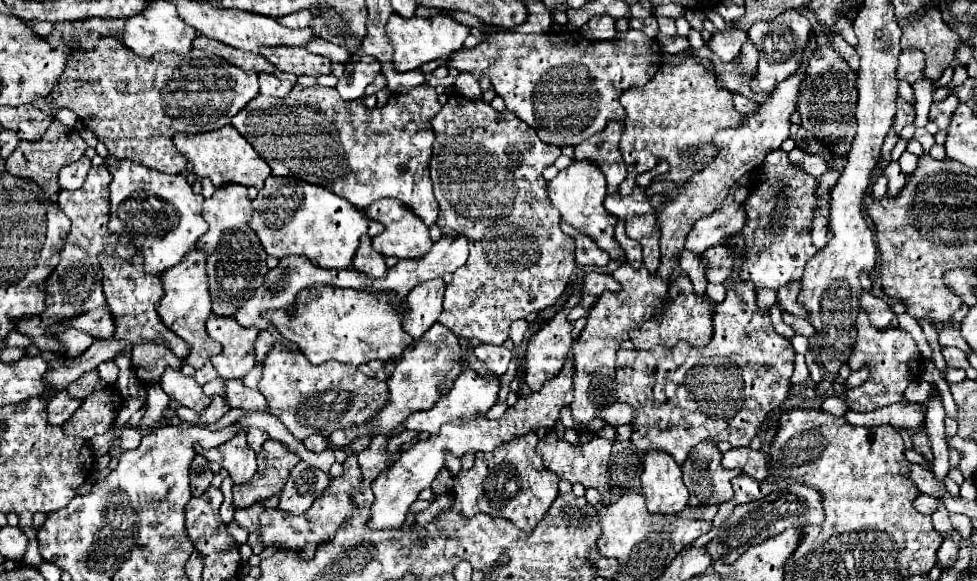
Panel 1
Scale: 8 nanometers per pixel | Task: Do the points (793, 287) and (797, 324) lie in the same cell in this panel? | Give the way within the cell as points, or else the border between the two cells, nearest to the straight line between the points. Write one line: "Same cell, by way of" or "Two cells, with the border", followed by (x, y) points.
Two cells, with the border (777, 303), (780, 303), (784, 310), (788, 312), (788, 314), (793, 314), (794, 316), (807, 319)

